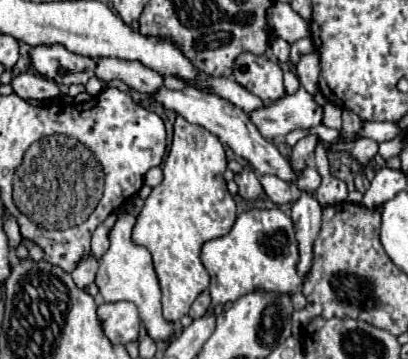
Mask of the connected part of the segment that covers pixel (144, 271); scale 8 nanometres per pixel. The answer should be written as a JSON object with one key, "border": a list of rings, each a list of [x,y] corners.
{"border":[[[118,211],[118,221],[110,231],[110,249],[100,259],[96,285],[98,285],[104,301],[132,301],[138,307],[140,319],[142,319],[148,335],[154,341],[174,341],[182,333],[182,327],[178,323],[170,323],[162,317],[160,285],[158,285],[156,271],[152,267],[152,255],[148,253],[148,249],[134,245],[130,239],[134,223],[136,223],[136,215]]]}

